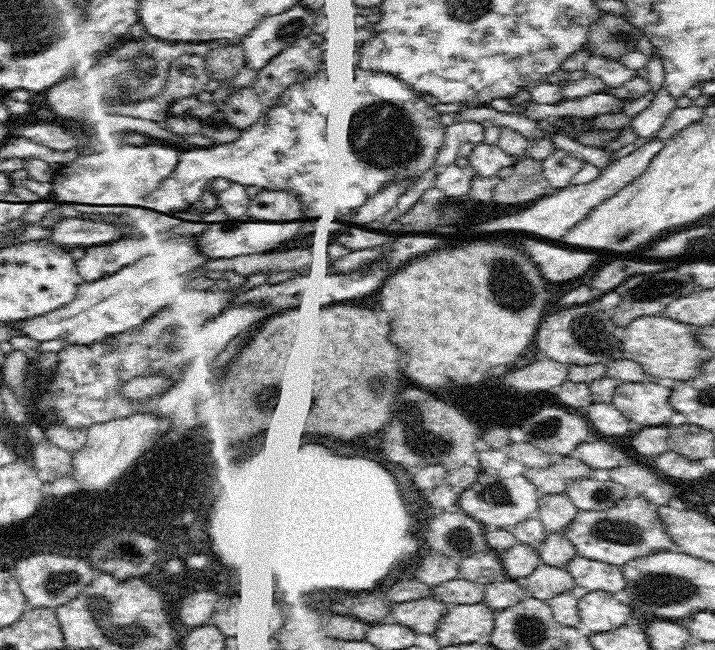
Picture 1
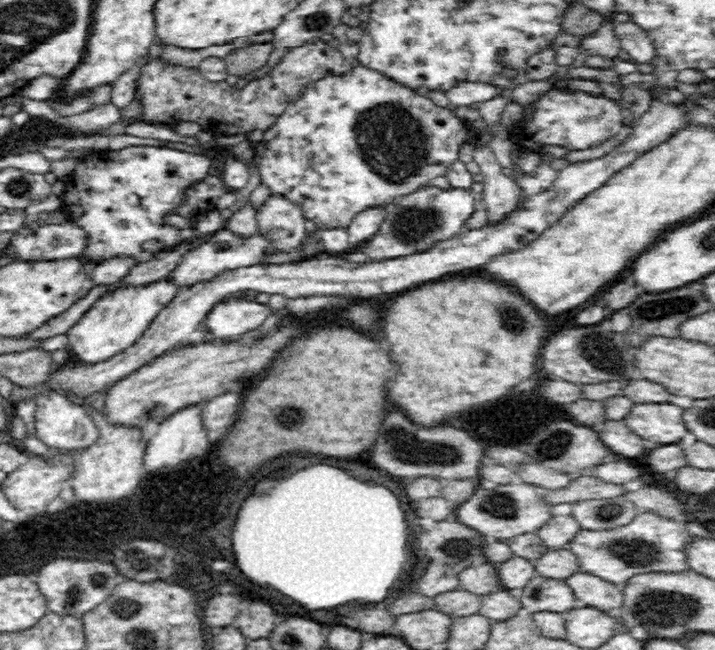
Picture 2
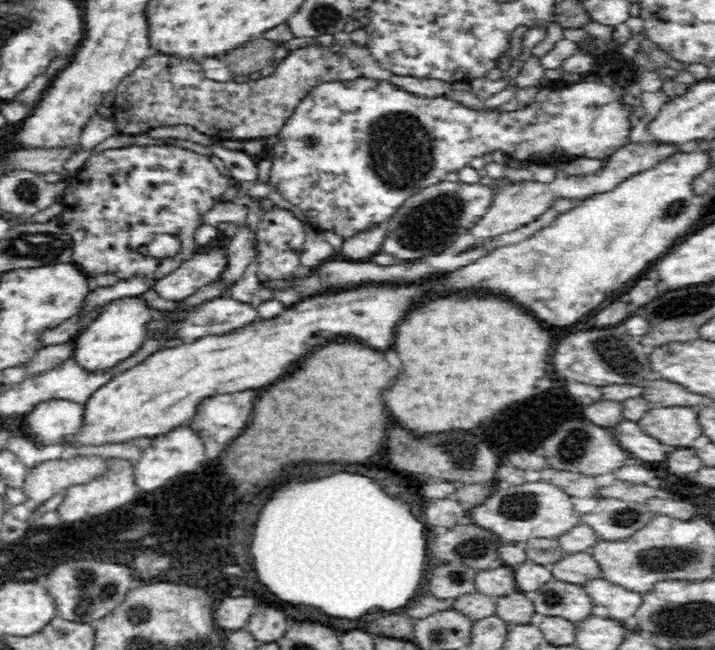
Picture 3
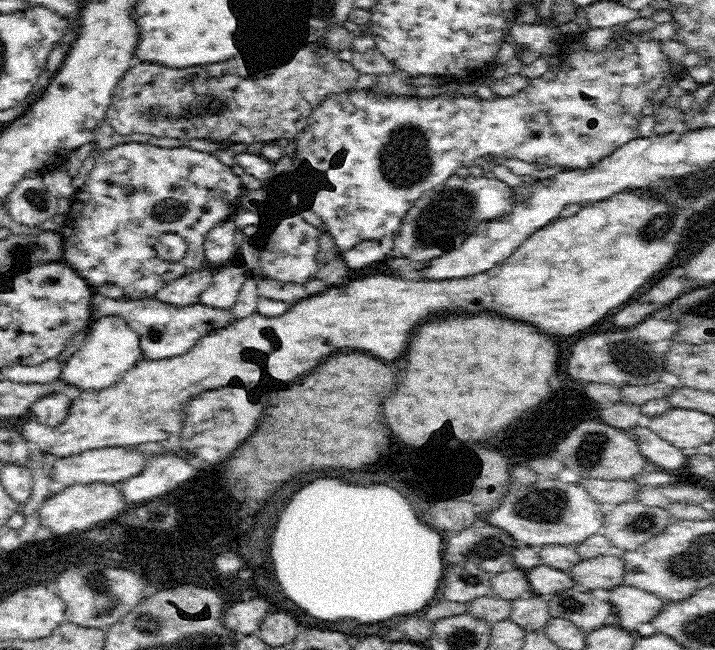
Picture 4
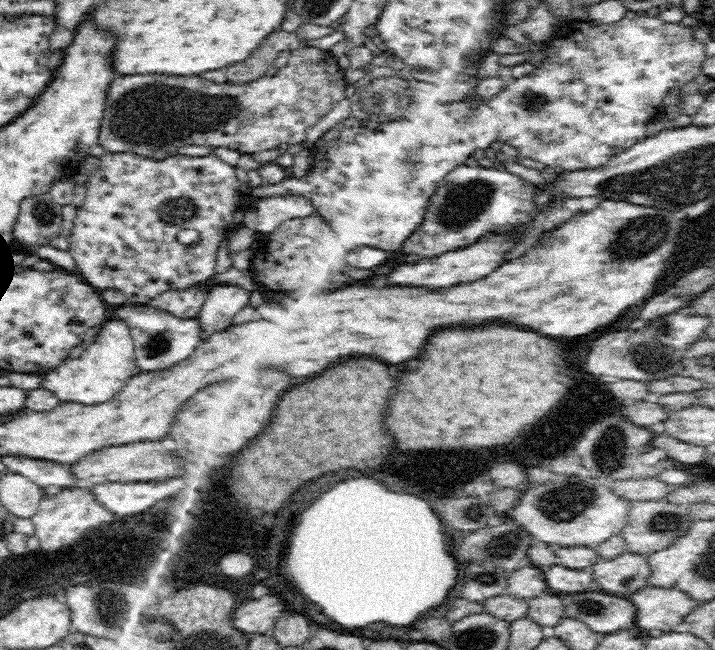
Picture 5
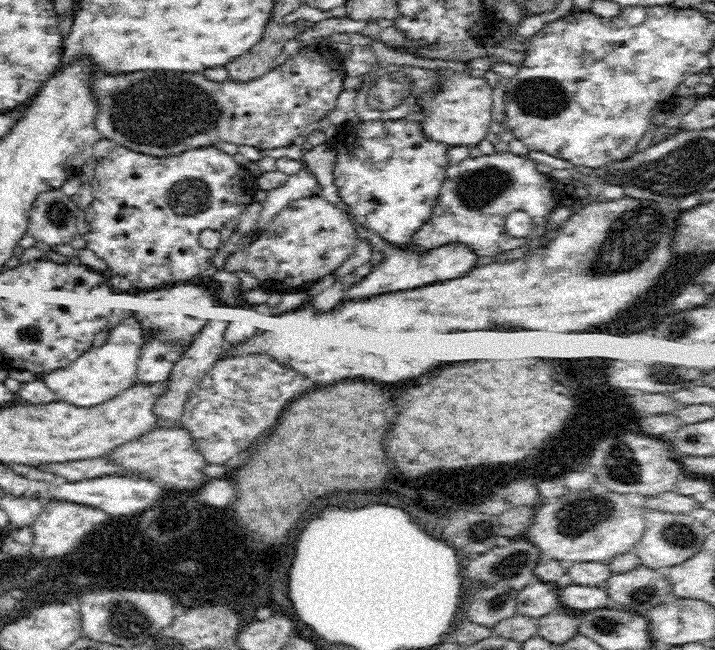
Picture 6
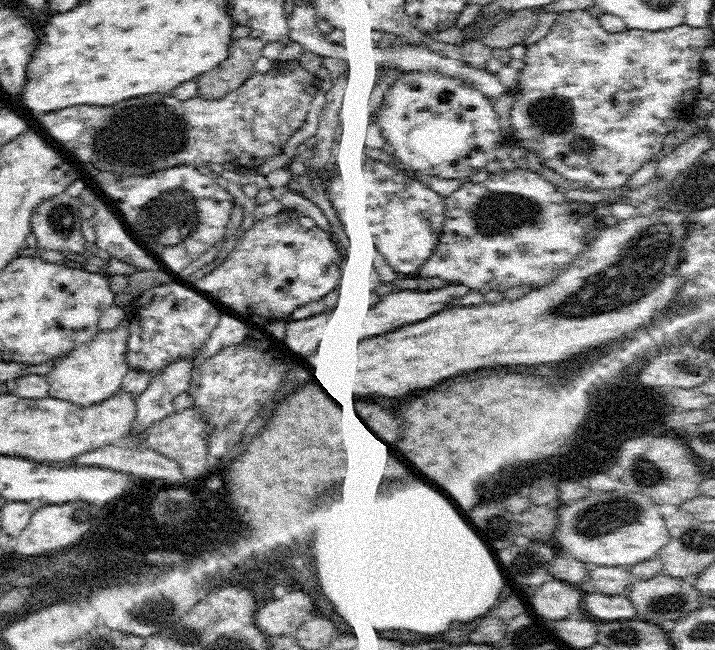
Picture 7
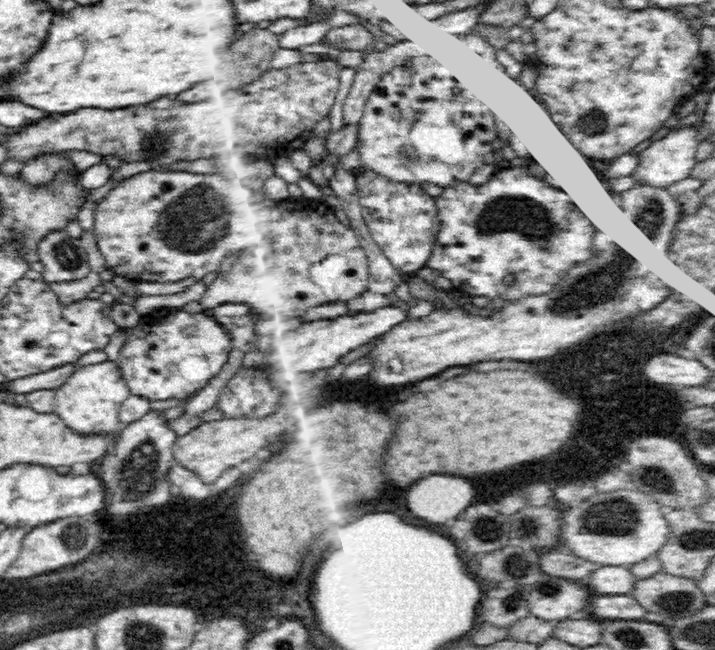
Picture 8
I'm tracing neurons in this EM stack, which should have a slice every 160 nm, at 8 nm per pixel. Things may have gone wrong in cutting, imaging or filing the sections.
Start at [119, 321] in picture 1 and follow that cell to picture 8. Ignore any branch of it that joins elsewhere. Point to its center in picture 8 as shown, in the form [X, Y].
[90, 403]

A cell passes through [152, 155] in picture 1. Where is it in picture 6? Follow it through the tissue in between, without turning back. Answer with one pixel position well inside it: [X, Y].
[148, 215]

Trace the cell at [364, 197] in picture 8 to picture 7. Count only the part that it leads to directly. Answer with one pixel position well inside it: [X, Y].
[401, 218]

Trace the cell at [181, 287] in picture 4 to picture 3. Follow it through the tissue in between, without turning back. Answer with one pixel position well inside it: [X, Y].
[205, 268]

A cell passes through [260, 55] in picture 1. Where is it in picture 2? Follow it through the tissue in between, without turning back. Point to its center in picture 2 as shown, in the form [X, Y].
[321, 14]

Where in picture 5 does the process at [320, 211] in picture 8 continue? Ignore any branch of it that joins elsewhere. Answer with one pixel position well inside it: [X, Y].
[301, 252]

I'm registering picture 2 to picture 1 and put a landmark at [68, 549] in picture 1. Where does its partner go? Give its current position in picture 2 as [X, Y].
[79, 549]

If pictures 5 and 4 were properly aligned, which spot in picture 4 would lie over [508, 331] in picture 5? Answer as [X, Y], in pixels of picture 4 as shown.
[506, 335]

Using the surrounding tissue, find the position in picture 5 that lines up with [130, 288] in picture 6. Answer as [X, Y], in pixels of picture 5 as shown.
[128, 297]

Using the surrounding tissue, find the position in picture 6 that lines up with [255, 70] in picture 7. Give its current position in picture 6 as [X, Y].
[280, 58]

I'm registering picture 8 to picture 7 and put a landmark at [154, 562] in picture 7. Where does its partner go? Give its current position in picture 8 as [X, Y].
[149, 581]

